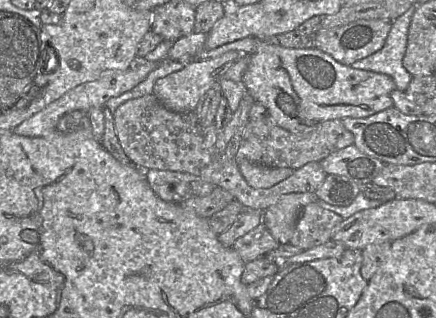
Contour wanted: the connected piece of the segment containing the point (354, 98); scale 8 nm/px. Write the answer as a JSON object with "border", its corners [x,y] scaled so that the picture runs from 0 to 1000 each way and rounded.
{"border":[[[450,101],[415,116],[392,145],[383,186],[431,198],[493,182],[525,160],[544,160],[557,173],[596,164],[633,170],[663,233],[700,365],[722,390],[766,374],[839,371],[901,333],[894,296],[908,280],[908,267],[894,239],[787,204],[727,151],[654,151],[633,126],[564,116],[475,157],[468,151],[472,119],[472,104]]]}

